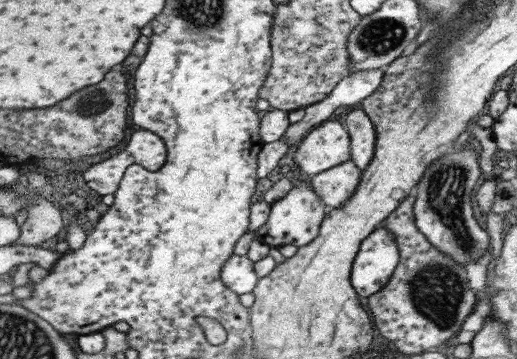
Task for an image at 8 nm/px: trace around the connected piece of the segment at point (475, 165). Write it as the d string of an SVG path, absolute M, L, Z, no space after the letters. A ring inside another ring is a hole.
M452 149L427 167L417 186L413 210L419 233L425 235L431 246L459 264L469 265L473 260L480 260L486 250L494 247L488 231L476 222L470 201L481 172L477 150Z

